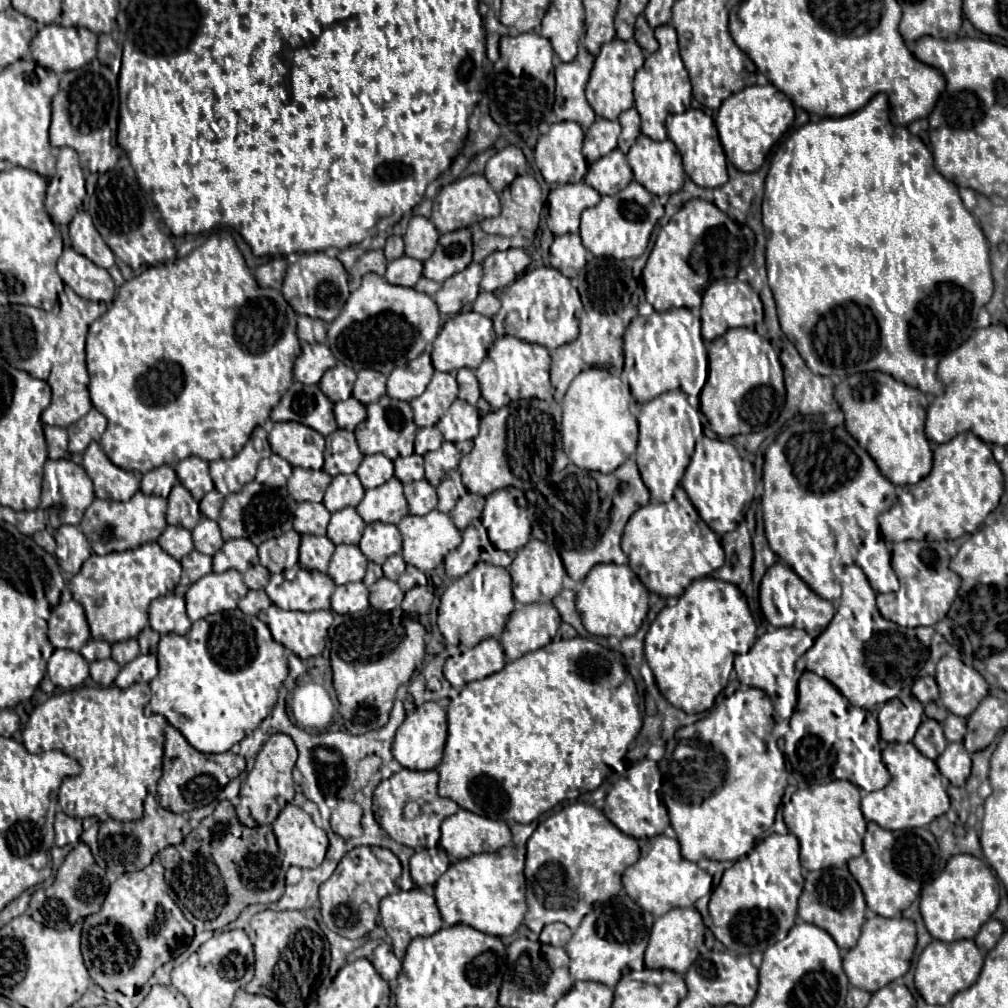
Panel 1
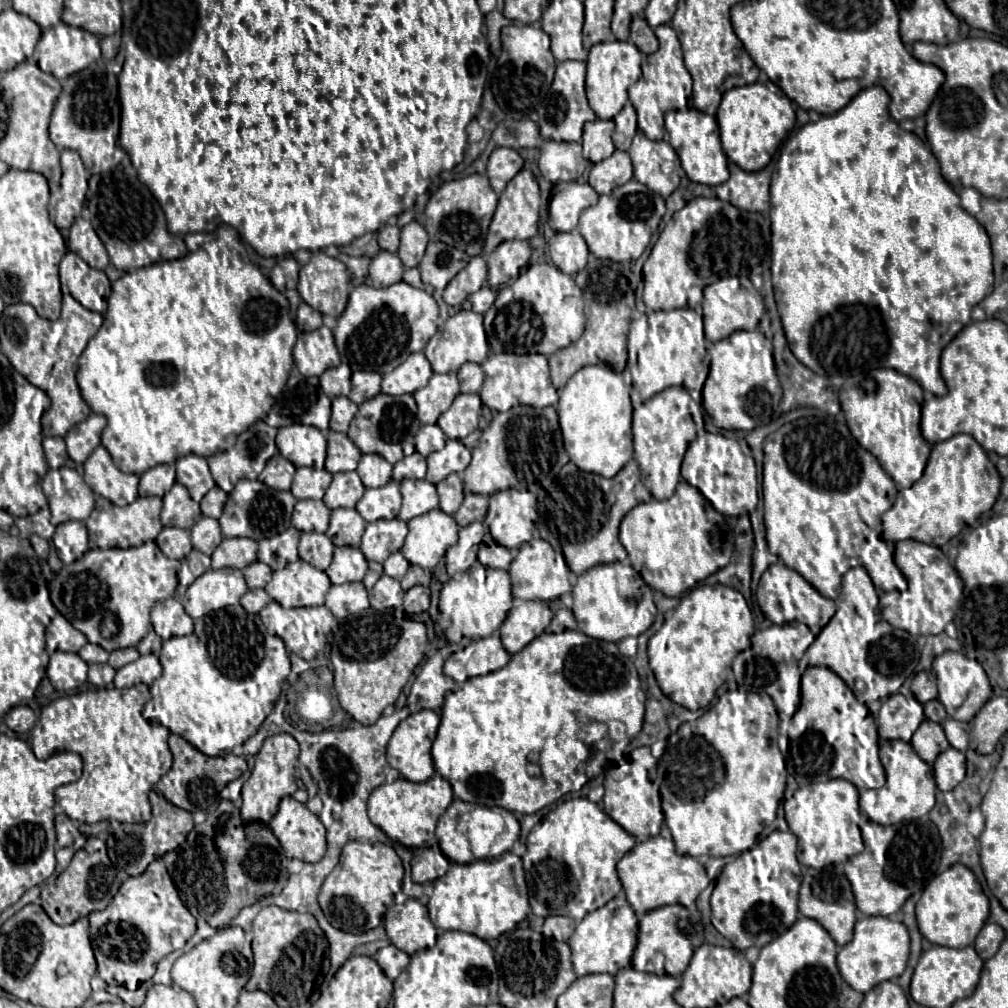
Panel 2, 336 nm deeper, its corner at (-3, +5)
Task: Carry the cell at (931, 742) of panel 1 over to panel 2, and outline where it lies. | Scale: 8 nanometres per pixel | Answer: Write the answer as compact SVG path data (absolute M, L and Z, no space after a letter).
M925 719L919 725L919 729L913 733L911 745L919 753L919 757L923 757L923 761L927 765L933 765L937 755L949 747L949 741L947 741L947 737L943 733L943 727L939 723L933 723L933 721Z

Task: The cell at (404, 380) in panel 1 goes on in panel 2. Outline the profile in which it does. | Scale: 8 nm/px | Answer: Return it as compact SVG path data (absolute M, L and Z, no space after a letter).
M411 353L405 363L401 363L391 373L383 375L381 391L387 395L403 395L403 393L415 393L415 389L421 389L427 385L431 377L431 365L423 353Z

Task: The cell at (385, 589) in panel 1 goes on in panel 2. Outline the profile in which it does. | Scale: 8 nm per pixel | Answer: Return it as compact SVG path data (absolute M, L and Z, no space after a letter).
M381 575L381 579L369 591L369 603L377 611L383 611L389 607L395 609L395 607L401 607L403 595L405 595L405 591L401 589L399 581L395 581L387 575Z

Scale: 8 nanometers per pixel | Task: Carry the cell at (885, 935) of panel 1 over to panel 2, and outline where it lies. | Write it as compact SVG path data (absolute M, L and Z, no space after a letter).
M865 917L855 923L853 939L843 945L837 953L837 967L841 977L859 993L867 993L881 981L899 977L909 959L909 933L901 921L891 921L887 917Z

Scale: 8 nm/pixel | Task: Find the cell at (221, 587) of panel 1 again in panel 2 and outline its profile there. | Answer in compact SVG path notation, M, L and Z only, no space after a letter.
M209 569L189 585L183 607L189 617L197 619L211 611L237 605L243 593L247 593L247 583L239 569Z

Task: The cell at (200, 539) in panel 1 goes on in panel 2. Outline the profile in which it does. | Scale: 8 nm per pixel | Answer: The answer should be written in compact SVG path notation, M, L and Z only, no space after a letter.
M201 517L191 529L193 547L205 555L211 555L215 547L221 543L221 539L223 535L219 529L219 521L213 517Z

